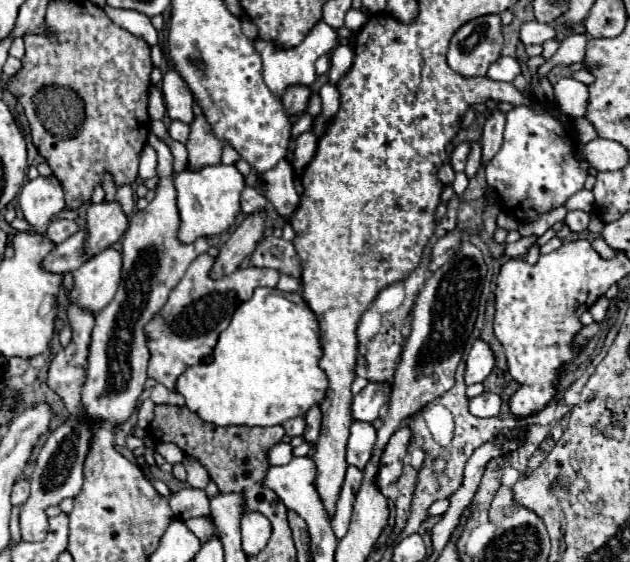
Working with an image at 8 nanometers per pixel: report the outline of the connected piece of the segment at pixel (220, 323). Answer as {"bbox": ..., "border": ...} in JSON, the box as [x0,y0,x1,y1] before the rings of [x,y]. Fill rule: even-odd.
{"bbox":[145,254,279,390],"border":[[[201,254],[193,260],[181,282],[171,290],[165,306],[145,324],[147,348],[151,352],[149,358],[149,378],[163,384],[167,390],[175,390],[177,378],[191,366],[209,364],[213,360],[213,348],[217,344],[219,334],[229,326],[235,308],[247,302],[253,296],[253,290],[259,286],[275,288],[279,280],[279,272],[271,268],[237,268],[235,272],[221,276],[217,280],[211,278],[211,268],[215,258],[209,254]]]}

